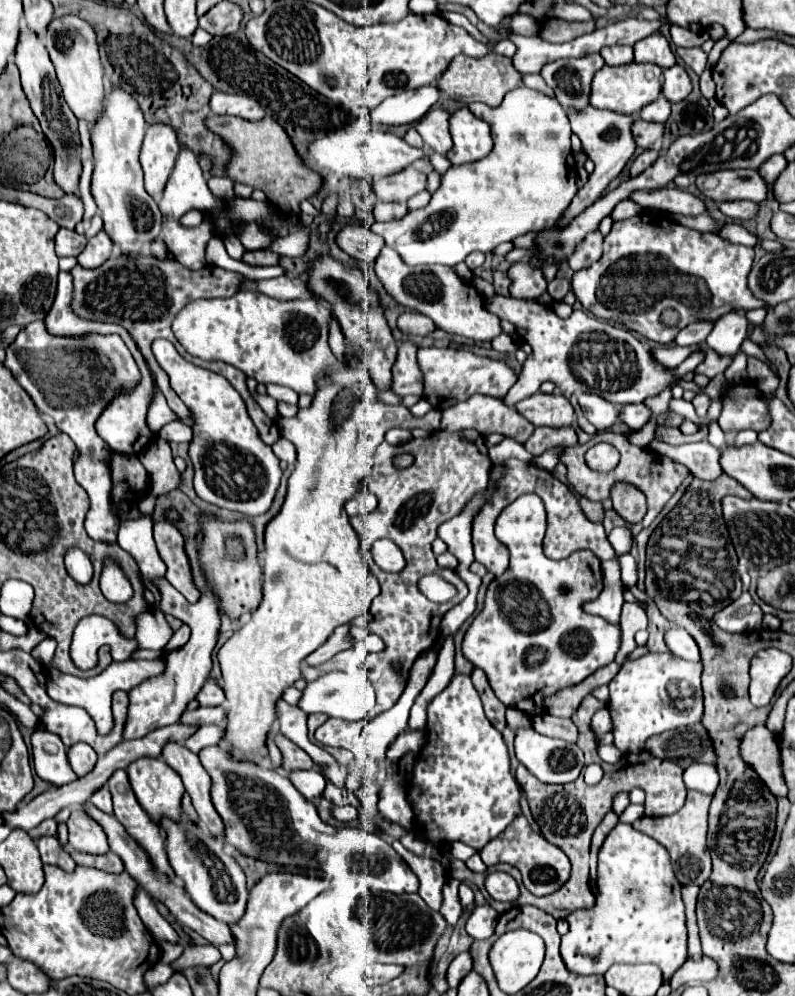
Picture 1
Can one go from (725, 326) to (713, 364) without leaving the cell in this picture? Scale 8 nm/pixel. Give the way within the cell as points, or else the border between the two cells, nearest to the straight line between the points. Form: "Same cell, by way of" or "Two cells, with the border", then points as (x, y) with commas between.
Two cells, with the border (707, 348), (714, 350), (719, 356), (722, 357), (733, 356)

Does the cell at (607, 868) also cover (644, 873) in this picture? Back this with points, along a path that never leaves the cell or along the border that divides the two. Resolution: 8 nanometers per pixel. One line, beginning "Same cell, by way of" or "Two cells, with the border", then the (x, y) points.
Same cell, by way of (610, 879)

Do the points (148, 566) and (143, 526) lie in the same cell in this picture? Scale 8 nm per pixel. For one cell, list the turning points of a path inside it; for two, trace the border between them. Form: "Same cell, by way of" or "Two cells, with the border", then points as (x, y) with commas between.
Same cell, by way of (141, 546)

